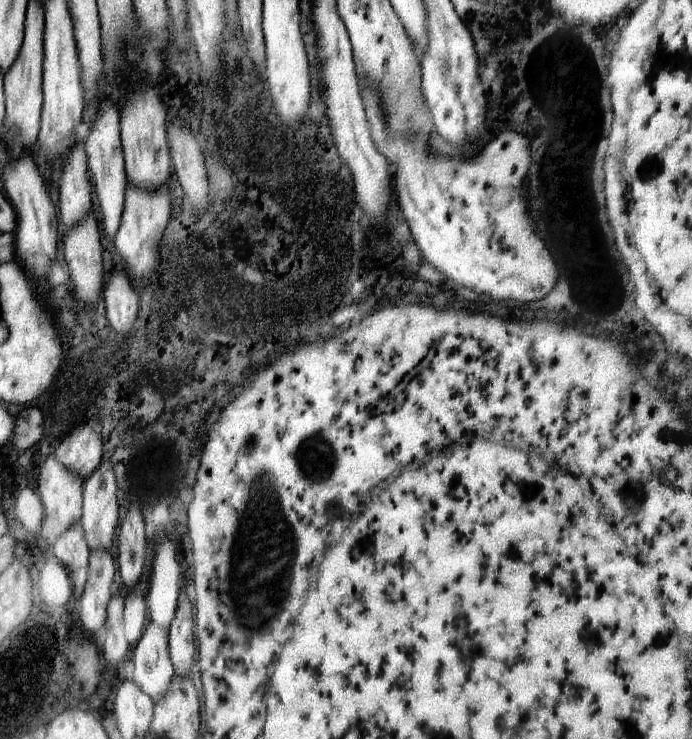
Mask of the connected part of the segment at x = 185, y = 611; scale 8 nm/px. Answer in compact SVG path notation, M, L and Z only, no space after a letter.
M182 588L178 597L178 604L174 620L168 631L169 655L173 664L174 675L188 675L193 661L195 638L195 611L192 606L192 594L188 588Z

